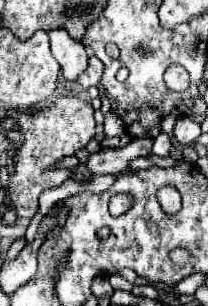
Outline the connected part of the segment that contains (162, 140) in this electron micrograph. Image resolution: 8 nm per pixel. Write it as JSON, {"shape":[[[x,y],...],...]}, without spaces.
{"shape":[[[163,131],[155,137],[153,153],[159,155],[159,157],[169,157],[169,155],[171,155],[171,141],[169,141],[169,137],[167,137]]]}

